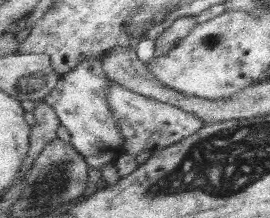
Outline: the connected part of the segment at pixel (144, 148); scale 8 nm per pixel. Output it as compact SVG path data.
M109 77L109 106L113 110L117 128L125 138L125 152L138 156L140 154L161 151L177 142L197 133L205 126L205 120L187 112L174 104L157 100L135 92Z

